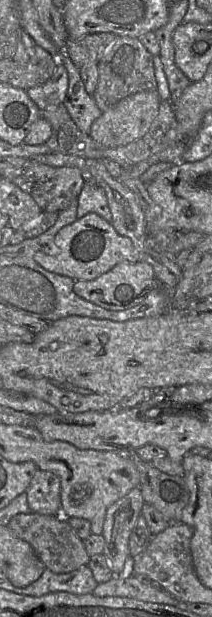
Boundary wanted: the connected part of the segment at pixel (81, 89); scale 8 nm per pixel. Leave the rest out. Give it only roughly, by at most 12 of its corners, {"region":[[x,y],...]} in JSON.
{"region":[[63,52],[57,62],[69,79],[63,104],[77,128],[89,134],[102,111],[86,92],[80,69]]}

